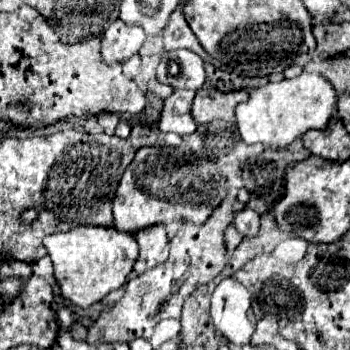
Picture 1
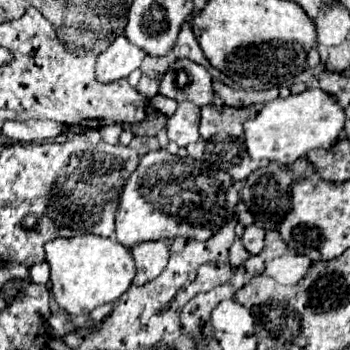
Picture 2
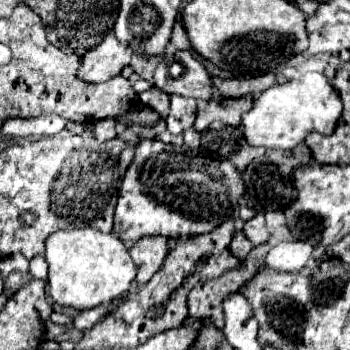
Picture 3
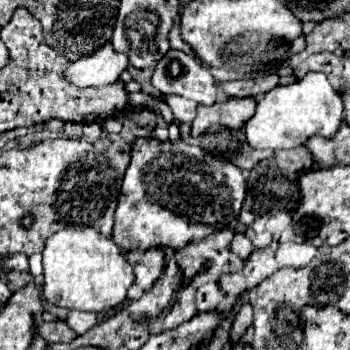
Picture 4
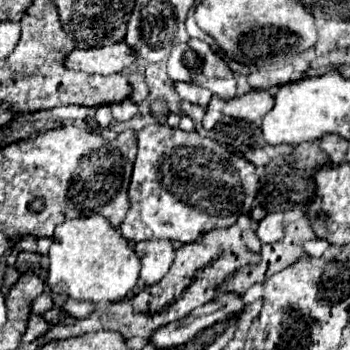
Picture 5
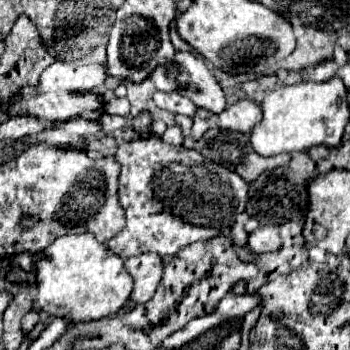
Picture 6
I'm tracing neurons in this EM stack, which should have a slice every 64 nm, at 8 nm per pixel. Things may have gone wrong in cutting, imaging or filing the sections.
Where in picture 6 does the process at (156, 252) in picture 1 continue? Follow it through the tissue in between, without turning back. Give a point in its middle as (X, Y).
(147, 269)

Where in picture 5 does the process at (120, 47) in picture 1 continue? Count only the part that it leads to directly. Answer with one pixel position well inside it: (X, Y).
(117, 58)

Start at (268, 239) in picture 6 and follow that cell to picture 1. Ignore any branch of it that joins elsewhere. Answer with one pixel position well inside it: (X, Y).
(247, 222)

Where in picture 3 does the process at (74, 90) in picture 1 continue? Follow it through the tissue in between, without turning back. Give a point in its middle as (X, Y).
(40, 81)

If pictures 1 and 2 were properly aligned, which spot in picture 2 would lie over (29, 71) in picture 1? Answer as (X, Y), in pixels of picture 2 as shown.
(35, 76)

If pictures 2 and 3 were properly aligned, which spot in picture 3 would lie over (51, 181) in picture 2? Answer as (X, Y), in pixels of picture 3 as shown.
(49, 175)

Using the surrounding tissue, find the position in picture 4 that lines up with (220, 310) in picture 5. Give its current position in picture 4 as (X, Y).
(214, 320)

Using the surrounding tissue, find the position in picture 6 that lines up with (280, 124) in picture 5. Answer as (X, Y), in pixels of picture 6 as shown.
(267, 131)

